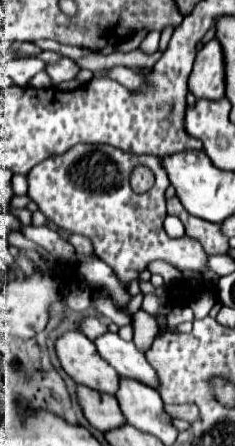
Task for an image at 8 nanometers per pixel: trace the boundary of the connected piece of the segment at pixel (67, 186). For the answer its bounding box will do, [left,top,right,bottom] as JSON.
[28,145,208,291]

